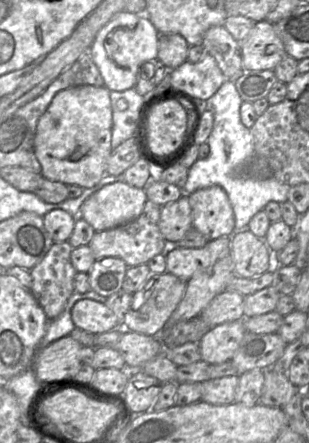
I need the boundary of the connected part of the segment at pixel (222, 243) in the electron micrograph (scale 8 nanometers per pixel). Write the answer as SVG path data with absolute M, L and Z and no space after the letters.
M231 236L210 239L203 247L170 246L166 251L167 271L188 281L200 269L212 266L231 253Z

